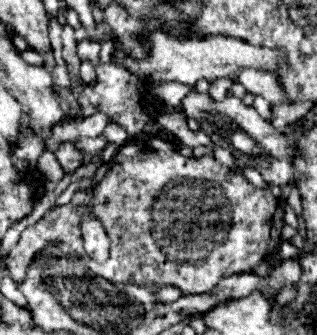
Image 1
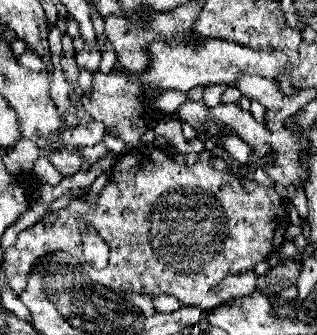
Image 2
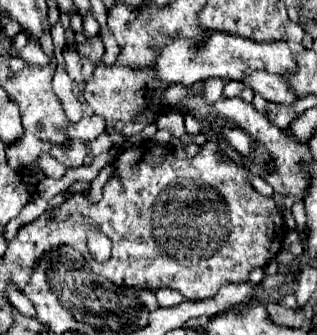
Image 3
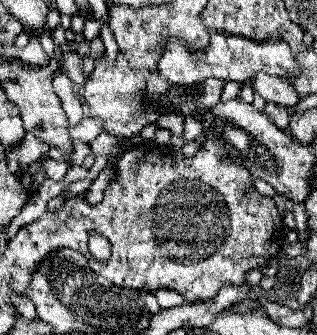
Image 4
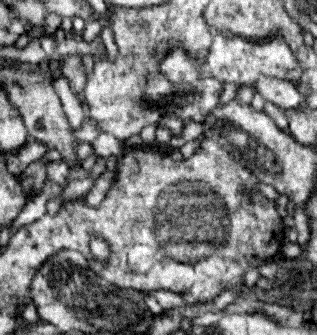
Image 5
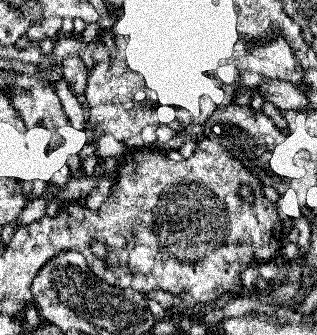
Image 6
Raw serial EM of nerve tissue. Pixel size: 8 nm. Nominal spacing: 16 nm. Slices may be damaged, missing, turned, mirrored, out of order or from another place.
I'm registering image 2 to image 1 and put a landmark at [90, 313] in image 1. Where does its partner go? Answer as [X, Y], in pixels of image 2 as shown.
[89, 318]

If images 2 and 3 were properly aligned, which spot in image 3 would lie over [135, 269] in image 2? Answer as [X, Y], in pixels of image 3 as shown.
[137, 262]

